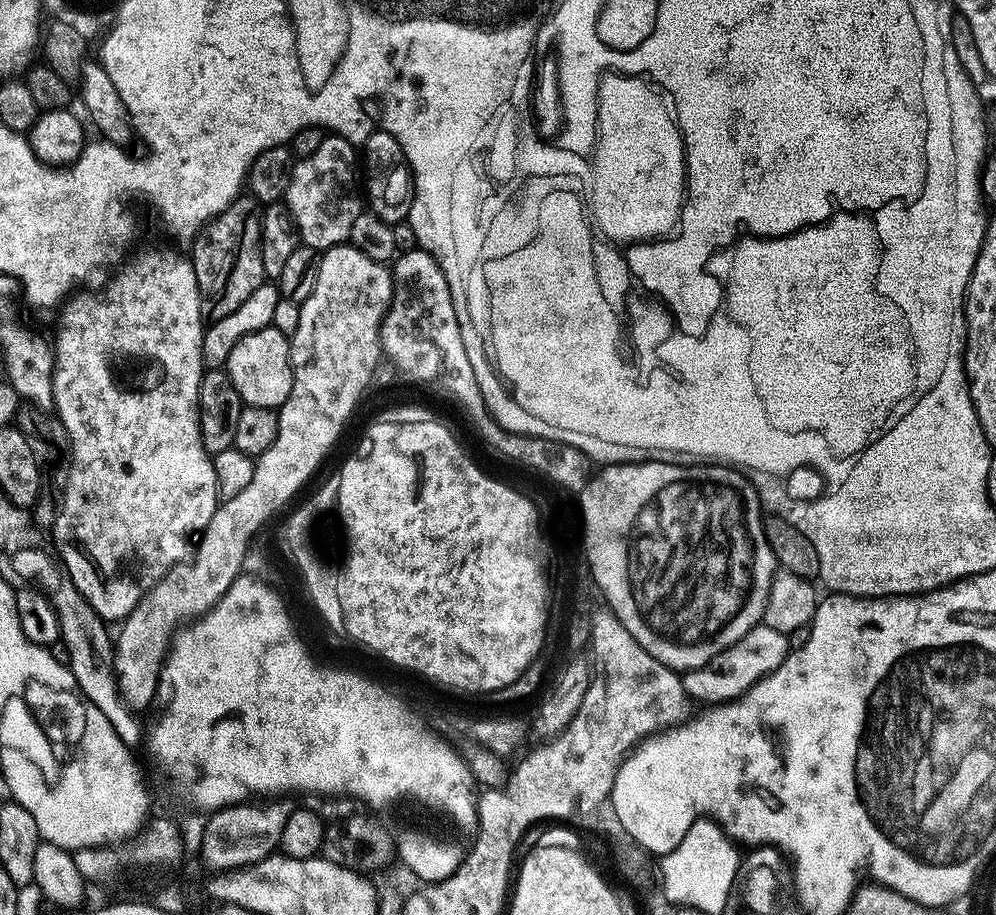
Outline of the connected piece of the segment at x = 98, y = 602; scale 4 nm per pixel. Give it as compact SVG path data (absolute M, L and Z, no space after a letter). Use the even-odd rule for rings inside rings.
M144 252L141 256L134 257L133 260L105 286L104 293L101 294L100 300L90 301L88 308L81 310L80 320L64 320L56 328L56 344L54 342L54 355L52 357L52 402L55 415L60 417L62 426L68 435L68 447L70 449L70 457L72 456L72 465L68 468L68 481L64 484L64 504L62 500L56 513L56 523L53 524L50 529L50 535L56 539L57 549L55 548L55 551L58 553L58 560L62 565L63 571L74 582L74 586L78 586L78 590L82 596L86 598L86 602L90 602L90 606L94 606L94 610L105 622L113 622L112 620L122 622L132 613L134 606L138 606L140 599L142 599L171 568L185 559L186 553L189 551L188 539L190 539L192 535L193 539L197 534L204 531L205 526L210 522L210 518L214 518L218 507L216 475L214 474L214 466L212 465L212 456L204 448L204 443L200 437L200 414L198 411L200 407L200 403L198 402L200 380L203 378L206 371L204 355L202 354L202 342L204 341L204 329L206 324L200 314L200 291L198 290L198 282L196 281L192 261L187 255L179 256L176 252Z

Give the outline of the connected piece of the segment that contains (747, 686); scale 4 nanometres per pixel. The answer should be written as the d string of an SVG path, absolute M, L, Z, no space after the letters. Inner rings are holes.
M761 622L749 630L741 640L734 642L734 646L722 649L706 666L683 673L684 689L689 698L693 701L701 700L701 705L704 706L727 704L729 700L739 700L740 696L753 688L762 677L769 676L771 672L778 670L778 666L782 666L782 662L788 657L789 651L787 632L779 632Z

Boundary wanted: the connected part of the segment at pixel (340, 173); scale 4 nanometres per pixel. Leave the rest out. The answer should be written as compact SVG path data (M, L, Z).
M325 135L314 154L301 156L288 174L283 203L294 218L300 239L309 248L327 250L348 240L354 218L362 210L362 184L358 179L358 152L342 136Z

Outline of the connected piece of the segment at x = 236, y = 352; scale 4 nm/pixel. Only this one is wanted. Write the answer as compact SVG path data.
M274 327L259 328L246 334L230 350L226 371L234 390L238 390L241 401L247 406L279 408L290 398L292 389L292 359L290 340Z

